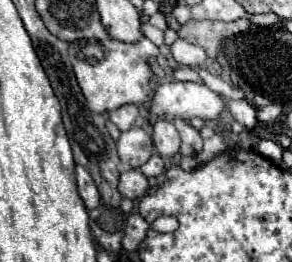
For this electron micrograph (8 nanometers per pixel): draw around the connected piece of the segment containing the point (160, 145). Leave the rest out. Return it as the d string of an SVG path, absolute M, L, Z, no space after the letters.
M157 121L153 125L153 145L161 157L165 157L165 159L175 157L181 147L179 133L177 133L175 125L169 121Z

